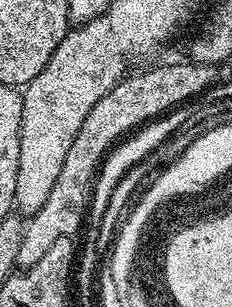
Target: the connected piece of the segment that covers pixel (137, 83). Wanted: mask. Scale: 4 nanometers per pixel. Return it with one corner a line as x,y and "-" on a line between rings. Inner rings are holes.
186,63
159,64
140,76
128,75
115,84
113,90
109,90
109,94
97,102
97,106
89,110
85,122
81,122
81,130
77,130
77,138
73,138
73,143
69,145
65,163
61,165
61,174
57,174
57,182
53,182
53,190
45,206
32,213
26,221
16,258
20,269
31,268
39,262
56,244
57,238
78,237
79,228
81,232
87,219
87,209
91,206
99,165
118,141
147,121
156,120
164,112
191,102
187,100
201,95
214,82
216,65

